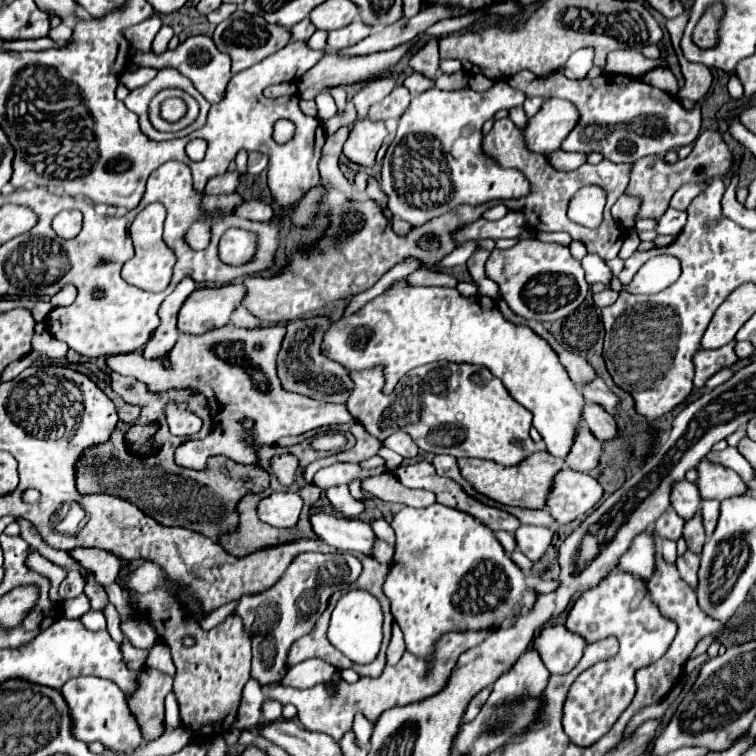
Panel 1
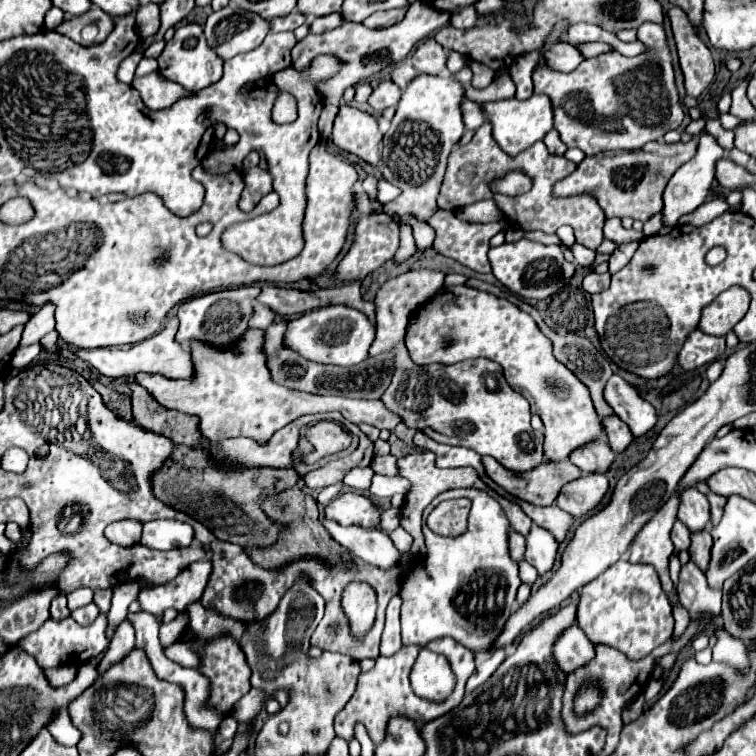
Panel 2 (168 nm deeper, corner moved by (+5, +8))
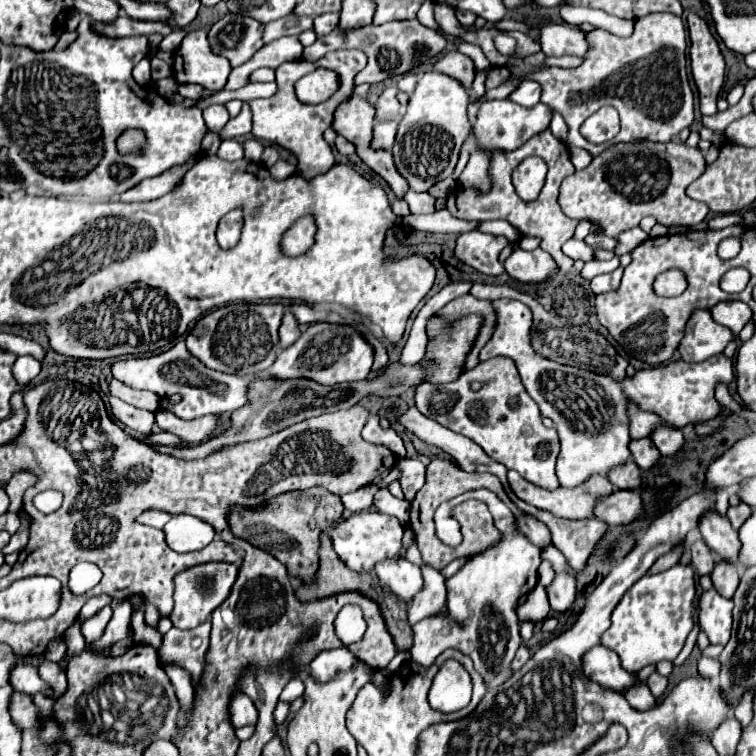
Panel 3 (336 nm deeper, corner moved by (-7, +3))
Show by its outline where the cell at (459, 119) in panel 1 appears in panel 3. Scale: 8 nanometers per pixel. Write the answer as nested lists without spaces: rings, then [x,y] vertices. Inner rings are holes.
[[[438,71],[424,73],[422,79],[418,79],[416,89],[410,95],[406,113],[398,125],[396,143],[392,147],[396,169],[408,181],[410,189],[428,191],[434,183],[452,175],[460,147],[472,131],[466,109],[468,93],[456,79]]]

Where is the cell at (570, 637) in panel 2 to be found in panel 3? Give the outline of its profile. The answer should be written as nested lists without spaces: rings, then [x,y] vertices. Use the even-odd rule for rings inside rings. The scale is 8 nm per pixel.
[[[598,645],[584,655],[584,675],[612,691],[628,691],[634,685],[634,675],[628,673],[614,651]]]

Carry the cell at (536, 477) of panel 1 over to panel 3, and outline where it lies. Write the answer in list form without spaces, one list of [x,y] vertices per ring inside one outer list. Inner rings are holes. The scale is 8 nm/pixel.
[[[508,471],[508,481],[510,481],[510,487],[512,491],[528,505],[534,505],[538,509],[544,509],[544,511],[550,511],[554,513],[556,517],[564,517],[564,519],[590,519],[594,517],[594,507],[596,507],[596,501],[602,501],[602,497],[610,497],[616,487],[608,481],[608,477],[602,477],[602,475],[594,475],[590,477],[584,485],[580,487],[574,487],[574,489],[566,489],[566,487],[558,487],[556,491],[548,491],[548,489],[542,489],[542,487],[536,487],[528,481],[524,481],[516,471]]]

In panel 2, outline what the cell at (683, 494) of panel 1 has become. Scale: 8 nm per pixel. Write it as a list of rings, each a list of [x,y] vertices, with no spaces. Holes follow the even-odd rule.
[[[696,486],[684,488],[684,492],[680,492],[678,520],[682,520],[692,532],[706,528],[710,522],[710,504]]]

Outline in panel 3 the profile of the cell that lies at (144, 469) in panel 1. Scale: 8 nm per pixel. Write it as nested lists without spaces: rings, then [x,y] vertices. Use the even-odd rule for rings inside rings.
[[[312,487],[304,491],[290,491],[278,495],[262,505],[260,509],[242,509],[236,507],[230,513],[230,529],[238,537],[250,541],[252,545],[272,553],[278,561],[288,567],[288,573],[298,579],[314,579],[318,569],[318,549],[320,549],[320,535],[332,533],[334,525],[342,519],[344,505],[338,495],[322,487]]]

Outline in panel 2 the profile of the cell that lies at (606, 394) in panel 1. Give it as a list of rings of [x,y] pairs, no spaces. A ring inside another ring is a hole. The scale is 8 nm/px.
[[[612,376],[604,386],[604,398],[608,406],[628,424],[634,436],[644,436],[656,424],[656,410],[648,404],[626,380]]]

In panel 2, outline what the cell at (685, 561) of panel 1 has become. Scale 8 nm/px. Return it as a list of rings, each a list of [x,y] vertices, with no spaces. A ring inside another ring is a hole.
[[[692,560],[680,568],[678,598],[692,616],[718,616],[720,614],[722,592],[720,590],[712,592],[708,588],[704,572],[700,572],[700,568],[692,564]]]

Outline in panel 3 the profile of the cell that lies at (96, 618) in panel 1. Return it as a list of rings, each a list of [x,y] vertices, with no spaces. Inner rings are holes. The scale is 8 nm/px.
[[[104,607],[104,609],[98,611],[94,617],[82,621],[82,623],[80,623],[80,633],[84,635],[84,641],[86,641],[86,643],[98,641],[98,639],[102,637],[104,629],[106,629],[110,617],[112,617],[112,609],[110,609],[110,607]]]

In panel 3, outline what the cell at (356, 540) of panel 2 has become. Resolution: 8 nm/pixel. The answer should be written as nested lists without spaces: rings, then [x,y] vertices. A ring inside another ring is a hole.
[[[404,557],[388,559],[376,565],[376,575],[384,587],[388,587],[396,597],[400,597],[404,603],[410,603],[416,593],[424,587],[420,567],[414,567]]]

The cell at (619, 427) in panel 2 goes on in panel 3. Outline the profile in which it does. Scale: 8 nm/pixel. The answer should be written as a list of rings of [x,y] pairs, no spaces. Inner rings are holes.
[[[652,439],[632,441],[632,443],[630,443],[630,451],[632,451],[632,457],[634,457],[636,465],[638,465],[642,471],[652,469],[652,467],[660,461],[660,451],[656,449],[656,445],[652,445]]]

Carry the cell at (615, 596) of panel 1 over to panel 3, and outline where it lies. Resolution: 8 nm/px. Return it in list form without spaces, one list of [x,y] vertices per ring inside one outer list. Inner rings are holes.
[[[678,563],[664,573],[646,575],[622,597],[612,613],[612,625],[602,635],[602,645],[616,651],[628,671],[640,671],[662,659],[674,661],[694,627],[696,571],[692,565]]]

